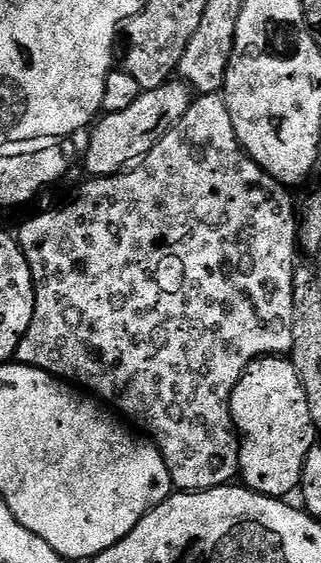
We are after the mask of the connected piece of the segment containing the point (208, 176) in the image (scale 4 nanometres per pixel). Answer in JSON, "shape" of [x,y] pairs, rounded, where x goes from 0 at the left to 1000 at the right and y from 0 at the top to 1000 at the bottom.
{"shape":[[[688,167],[604,172],[589,197],[520,233],[495,256],[483,256],[483,263],[470,263],[464,275],[411,298],[349,309],[340,316],[280,314],[274,321],[206,366],[181,373],[140,373],[84,389],[65,401],[65,444],[97,476],[115,524],[103,567],[59,611],[50,641],[72,650],[143,657],[181,675],[237,682],[318,716],[355,714],[405,742],[405,751],[430,750],[455,764],[449,769],[502,801],[520,838],[533,838],[533,853],[555,872],[667,870],[717,861],[751,831],[745,780],[713,730],[732,682],[745,682],[763,657],[798,636],[888,632],[913,620],[913,499],[931,465],[931,380],[919,366],[913,373],[913,352],[900,346],[910,343],[763,272],[738,250],[732,227],[720,220],[720,199],[707,199],[707,185]]]}

